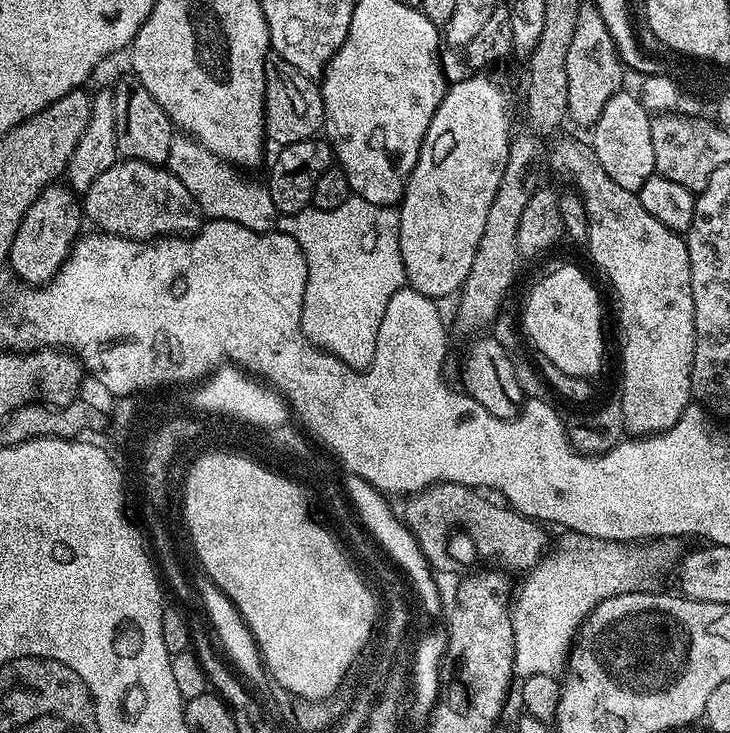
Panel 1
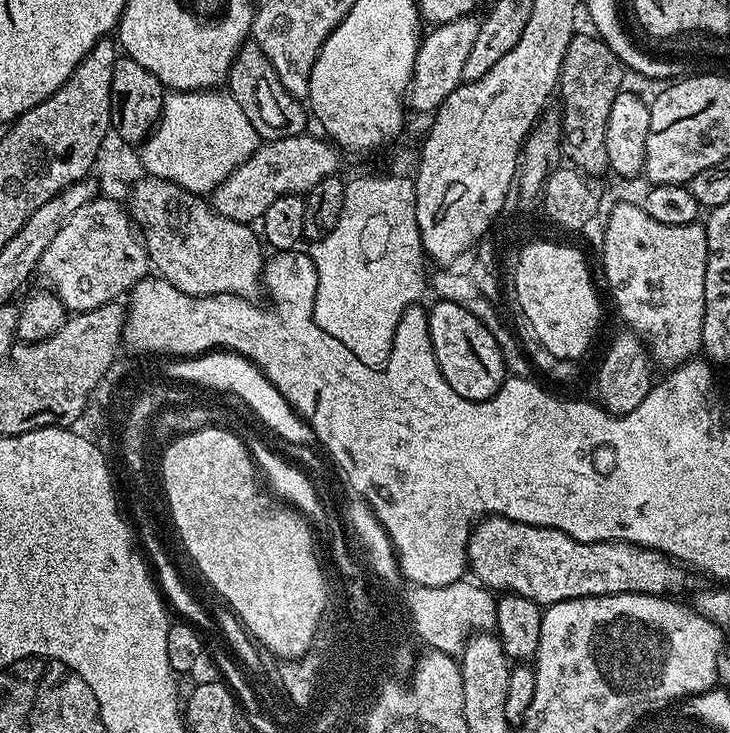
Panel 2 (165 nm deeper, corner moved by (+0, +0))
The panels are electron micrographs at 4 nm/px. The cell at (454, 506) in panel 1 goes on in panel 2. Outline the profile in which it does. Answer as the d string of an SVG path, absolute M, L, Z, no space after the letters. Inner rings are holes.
M484 516L471 529L468 537L467 567L473 572L475 579L485 589L497 590L507 594L513 592L522 598L530 598L541 606L557 604L563 600L586 598L587 596L613 596L637 592L647 596L664 596L676 594L688 584L689 569L663 552L655 552L652 548L641 548L638 544L623 544L621 540L610 542L578 542L570 538L562 530L554 530L546 526L530 526L526 522L514 522L505 516Z

